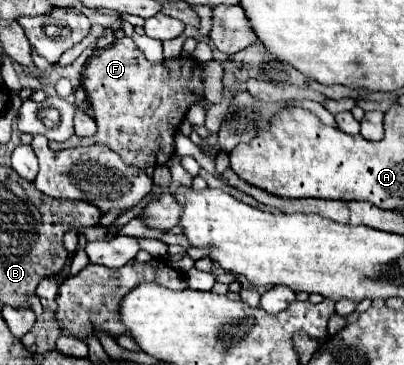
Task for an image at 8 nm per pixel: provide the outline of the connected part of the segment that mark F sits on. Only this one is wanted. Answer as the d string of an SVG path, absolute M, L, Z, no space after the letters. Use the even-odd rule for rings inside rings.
M130 37L116 39L110 47L98 49L98 55L90 57L82 73L82 87L86 89L86 97L92 105L94 121L98 125L98 133L90 137L90 141L108 143L108 147L120 153L124 163L140 167L142 171L146 171L148 167L162 167L170 161L170 157L174 155L174 137L192 105L200 103L206 111L210 109L210 103L204 97L204 69L198 61L194 61L188 55L180 55L164 59L160 63L152 63L140 53L140 49L134 45Z

